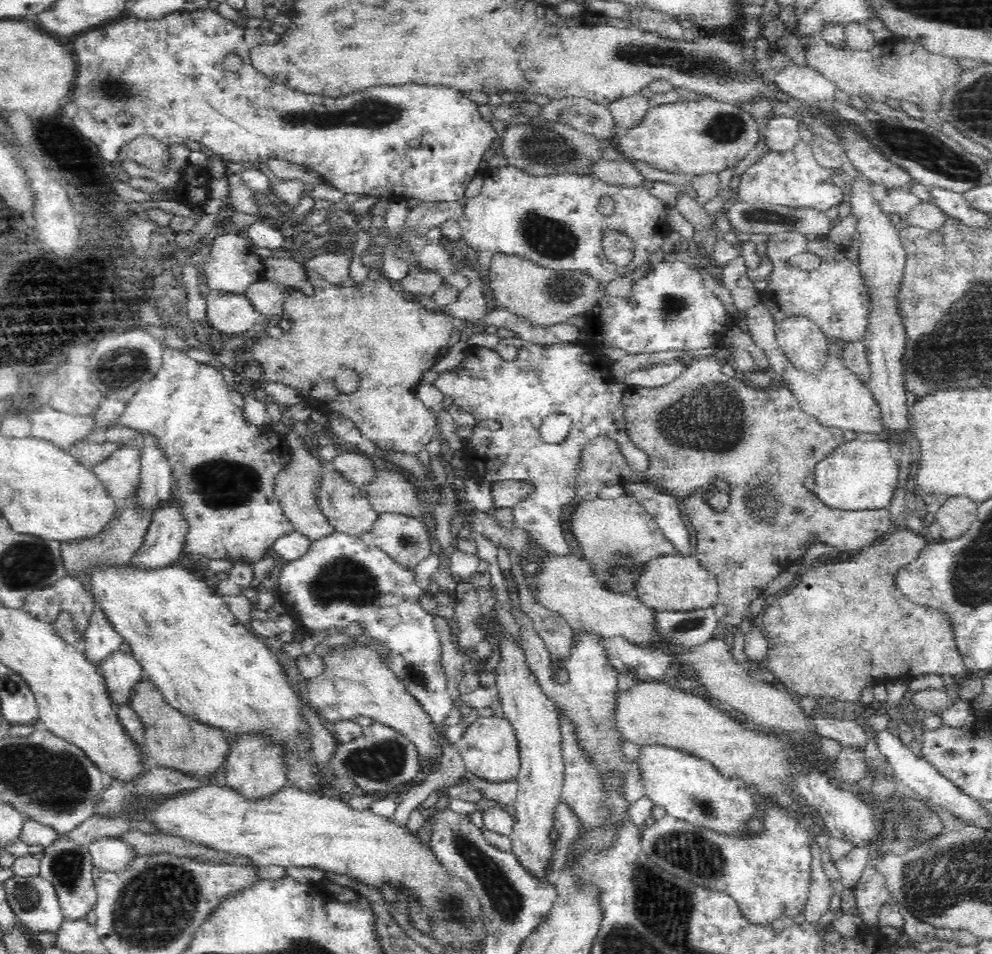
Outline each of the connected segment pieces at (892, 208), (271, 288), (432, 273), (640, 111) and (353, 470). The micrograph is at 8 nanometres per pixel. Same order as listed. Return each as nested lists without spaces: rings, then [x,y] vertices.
[[[871,184],[871,193],[880,205],[882,215],[890,217],[890,214],[897,214],[900,219],[905,219],[907,215],[918,205],[921,200],[912,190],[888,190],[882,184]]]
[[[266,280],[253,282],[245,290],[244,295],[259,315],[284,315],[284,288],[277,282]]]
[[[409,262],[408,274],[398,281],[399,289],[411,296],[428,296],[432,298],[434,291],[443,284],[442,275],[438,269],[428,269],[418,265],[418,263]]]
[[[647,91],[632,96],[622,96],[609,105],[613,122],[616,125],[631,127],[646,116],[648,109],[651,108]]]
[[[341,452],[333,458],[332,468],[336,469],[357,487],[364,489],[374,478],[374,464],[368,454]]]

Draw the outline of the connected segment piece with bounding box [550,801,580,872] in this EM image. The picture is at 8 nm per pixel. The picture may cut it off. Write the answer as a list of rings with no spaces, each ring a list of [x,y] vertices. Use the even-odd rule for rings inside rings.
[[[560,801],[554,814],[554,830],[558,832],[559,839],[555,841],[556,854],[554,854],[554,862],[550,866],[550,870],[555,872],[563,863],[565,850],[567,846],[572,844],[572,840],[580,832],[580,817],[570,804]]]

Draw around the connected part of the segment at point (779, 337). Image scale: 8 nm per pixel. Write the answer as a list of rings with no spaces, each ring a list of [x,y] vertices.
[[[790,315],[775,321],[776,342],[784,355],[800,369],[815,371],[828,354],[830,340],[815,322],[802,315]]]

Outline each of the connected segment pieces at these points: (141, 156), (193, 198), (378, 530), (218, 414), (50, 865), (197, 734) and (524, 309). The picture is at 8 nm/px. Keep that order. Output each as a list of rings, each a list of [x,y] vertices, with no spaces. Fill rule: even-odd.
[[[142,135],[138,136],[138,138],[134,138],[130,144],[127,144],[126,151],[127,158],[134,160],[134,162],[138,164],[142,164],[156,171],[168,171],[167,168],[165,168],[168,160],[168,146],[153,137]]]
[[[186,163],[175,184],[176,200],[190,206],[200,208],[210,199],[210,170],[204,166]]]
[[[379,513],[368,532],[374,547],[386,552],[404,569],[414,568],[433,552],[428,527],[421,518],[398,513]]]
[[[164,346],[163,348],[164,362],[160,371],[150,380],[137,384],[136,391],[127,400],[125,409],[114,419],[112,425],[122,425],[131,430],[136,430],[139,434],[147,434],[155,440],[157,448],[164,453],[165,459],[171,468],[173,478],[173,491],[171,498],[175,500],[175,506],[181,514],[181,519],[187,524],[185,532],[185,541],[183,542],[184,558],[192,562],[199,563],[200,560],[208,558],[208,560],[229,560],[234,563],[244,563],[248,566],[253,566],[255,563],[262,561],[266,557],[266,552],[274,547],[274,542],[286,534],[297,532],[296,527],[290,522],[290,519],[284,514],[283,508],[279,503],[279,498],[275,495],[274,487],[275,480],[278,474],[284,471],[284,468],[292,462],[292,452],[290,452],[290,443],[288,443],[287,435],[278,433],[272,424],[267,426],[256,426],[246,422],[243,407],[237,406],[230,400],[229,392],[232,386],[229,386],[222,376],[222,372],[218,372],[210,363],[202,364],[193,358],[190,358],[182,349],[173,349],[172,347]]]
[[[64,835],[54,839],[43,848],[43,857],[39,862],[39,875],[54,885],[66,919],[86,917],[95,906],[97,896],[95,896],[93,874],[91,873],[93,864],[89,845],[80,845],[78,841],[65,838]]]
[[[142,680],[133,690],[130,700],[132,707],[142,719],[144,746],[153,765],[178,770],[196,780],[209,779],[222,768],[231,748],[230,738],[224,732],[186,718],[168,704],[153,682]]]
[[[504,252],[493,253],[487,277],[495,306],[505,308],[516,316],[522,316],[534,326],[550,326],[551,324],[568,321],[572,316],[584,316],[597,305],[606,286],[606,284],[598,284],[583,272],[546,268],[527,258]]]

